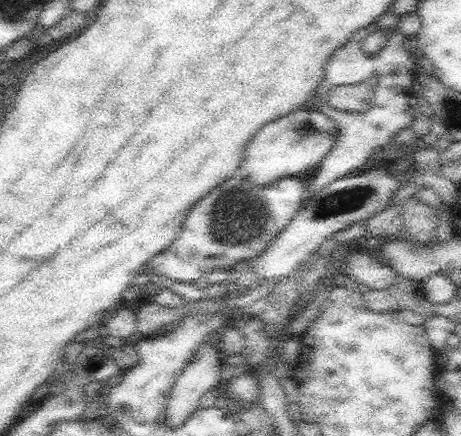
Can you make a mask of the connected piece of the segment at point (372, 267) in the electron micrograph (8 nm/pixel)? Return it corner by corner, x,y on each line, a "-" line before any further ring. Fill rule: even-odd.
345,247
341,266
345,274
357,281
359,285
365,284
373,290
391,288
391,284
395,282
393,267
383,266
379,262
379,258
371,258
367,253
358,252
348,247

